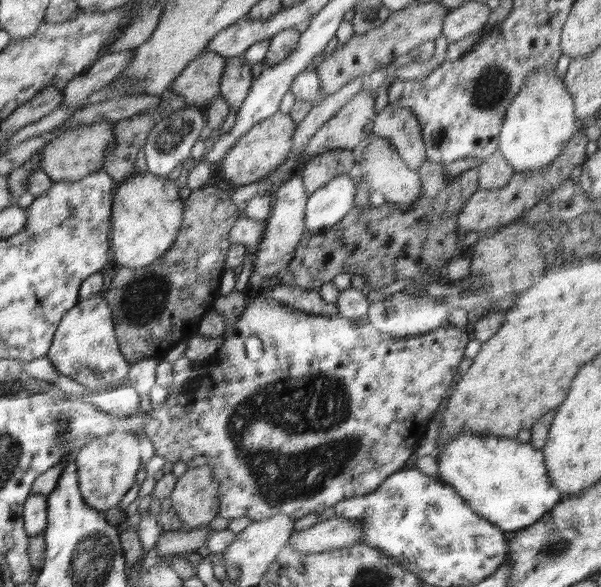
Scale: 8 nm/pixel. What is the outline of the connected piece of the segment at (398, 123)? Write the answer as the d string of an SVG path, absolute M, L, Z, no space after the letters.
M388 104L374 117L371 134L388 140L410 170L417 171L424 160L429 163L422 128L409 108Z

